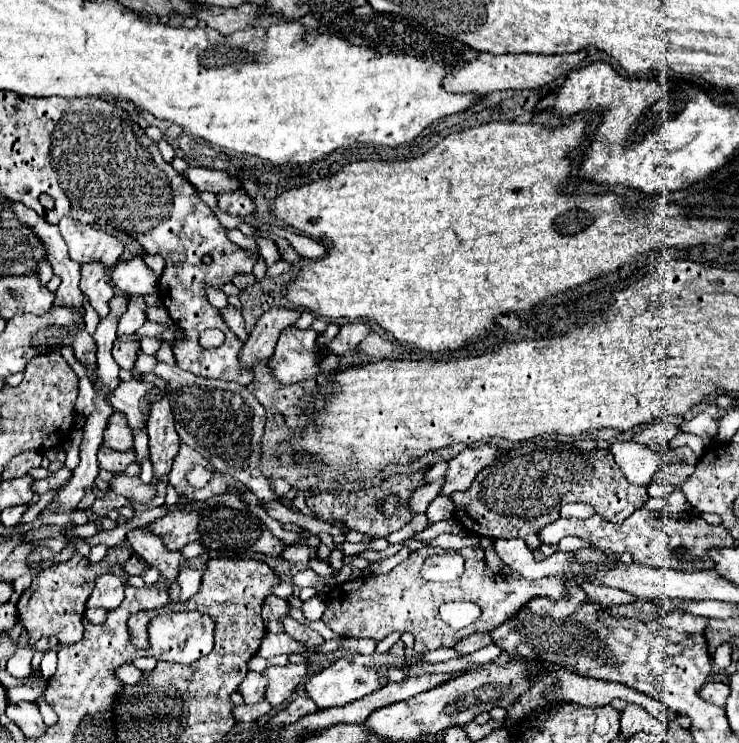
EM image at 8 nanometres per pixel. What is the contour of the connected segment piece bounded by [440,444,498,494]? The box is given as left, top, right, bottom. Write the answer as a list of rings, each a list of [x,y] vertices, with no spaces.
[[[484,444],[478,448],[466,448],[456,458],[452,458],[446,472],[446,484],[440,494],[452,494],[456,490],[468,490],[468,486],[476,480],[476,474],[490,466],[496,460],[498,448],[494,444]]]

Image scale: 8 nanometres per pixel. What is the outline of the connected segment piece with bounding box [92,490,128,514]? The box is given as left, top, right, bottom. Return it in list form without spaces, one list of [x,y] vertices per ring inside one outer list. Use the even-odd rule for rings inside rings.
[[[108,490],[108,492],[106,492],[106,496],[96,498],[96,502],[92,504],[92,510],[94,510],[96,514],[108,514],[110,510],[120,508],[120,506],[124,506],[124,504],[128,504],[128,500],[124,500],[120,494],[116,494],[116,492]]]

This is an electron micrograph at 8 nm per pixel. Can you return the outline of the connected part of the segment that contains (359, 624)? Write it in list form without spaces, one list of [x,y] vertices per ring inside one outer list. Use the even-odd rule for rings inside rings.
[[[422,548],[412,552],[402,564],[398,564],[392,572],[384,576],[360,576],[356,580],[338,584],[336,590],[332,590],[326,598],[326,612],[324,612],[324,624],[332,628],[338,636],[356,636],[356,638],[372,638],[376,642],[384,640],[392,632],[410,632],[414,634],[414,652],[424,654],[436,648],[444,646],[456,646],[462,638],[470,636],[472,632],[490,632],[500,622],[508,622],[508,618],[514,618],[514,614],[520,612],[524,604],[528,604],[532,598],[548,596],[552,600],[564,600],[568,598],[568,574],[556,574],[546,576],[540,580],[528,580],[528,578],[512,578],[506,574],[494,574],[490,568],[486,568],[472,548],[462,548],[458,554],[466,558],[466,572],[456,578],[454,582],[428,582],[420,576],[422,564],[436,554],[446,554],[444,548]],[[444,602],[474,602],[480,606],[482,614],[480,618],[462,630],[448,628],[446,622],[440,620],[438,608]]]

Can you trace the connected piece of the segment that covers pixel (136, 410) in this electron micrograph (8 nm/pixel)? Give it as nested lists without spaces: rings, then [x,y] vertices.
[[[120,380],[120,386],[116,386],[116,390],[112,390],[114,394],[108,396],[108,398],[112,398],[114,410],[120,410],[120,412],[126,414],[128,424],[132,426],[134,432],[144,422],[144,416],[140,412],[140,402],[150,388],[152,388],[150,382],[138,382],[138,380],[124,382],[124,380]]]

